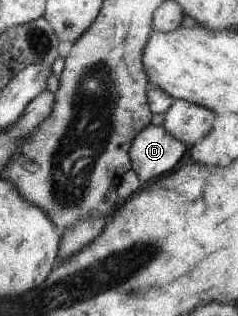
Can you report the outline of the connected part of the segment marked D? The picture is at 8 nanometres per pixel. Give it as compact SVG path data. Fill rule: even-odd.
M148 123L134 135L129 148L131 169L139 182L158 178L182 158L186 145L174 138L162 125Z

